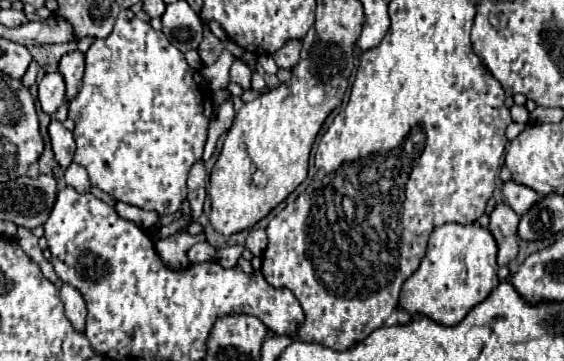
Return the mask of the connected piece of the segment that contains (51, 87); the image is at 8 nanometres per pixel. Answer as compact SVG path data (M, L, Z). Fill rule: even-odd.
M50 71L44 75L44 79L38 83L38 101L42 105L42 111L48 115L54 115L56 109L64 103L64 79L60 73Z

